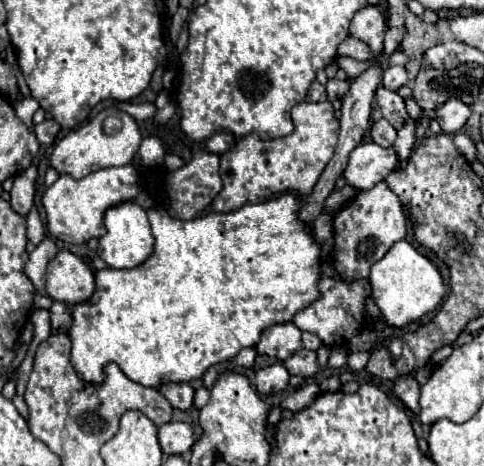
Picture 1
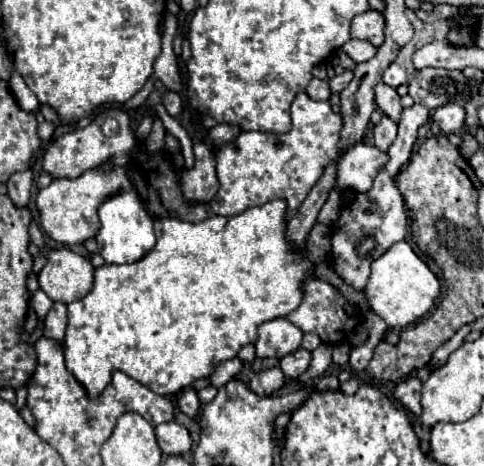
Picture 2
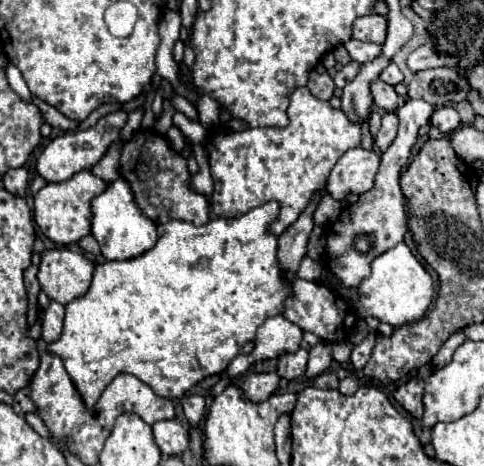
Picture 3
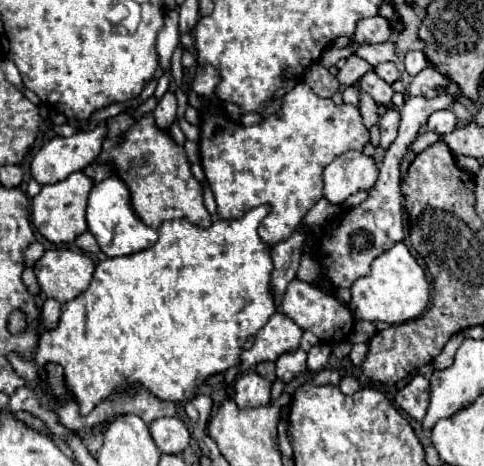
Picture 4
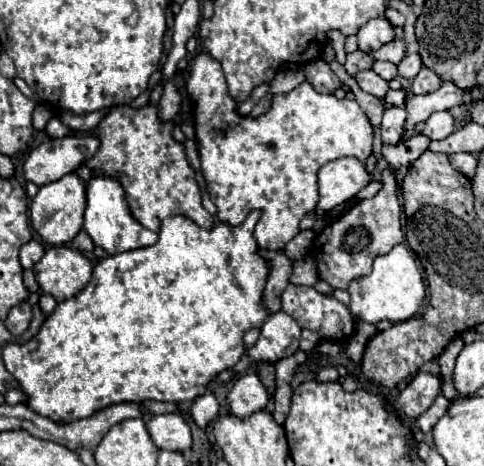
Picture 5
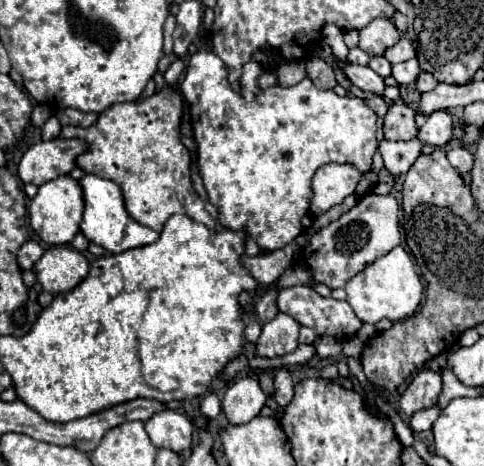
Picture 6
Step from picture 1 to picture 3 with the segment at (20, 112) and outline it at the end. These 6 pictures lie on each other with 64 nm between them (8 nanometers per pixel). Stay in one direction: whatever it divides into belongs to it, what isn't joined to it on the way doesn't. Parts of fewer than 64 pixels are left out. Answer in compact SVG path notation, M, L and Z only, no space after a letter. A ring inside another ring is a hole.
M10 64L10 66L6 68L6 76L8 76L8 82L10 82L12 90L14 90L24 102L32 102L32 94L30 94L30 90L28 90L28 86L26 86L26 82L24 82L20 70Z

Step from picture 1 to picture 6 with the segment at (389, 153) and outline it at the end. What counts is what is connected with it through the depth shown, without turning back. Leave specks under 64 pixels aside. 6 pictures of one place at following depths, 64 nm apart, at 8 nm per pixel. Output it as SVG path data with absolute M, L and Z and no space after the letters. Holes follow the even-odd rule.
M326 164L316 170L312 180L312 206L310 212L320 216L328 212L332 206L340 204L346 196L356 192L356 184L360 182L362 174L352 168L352 164Z

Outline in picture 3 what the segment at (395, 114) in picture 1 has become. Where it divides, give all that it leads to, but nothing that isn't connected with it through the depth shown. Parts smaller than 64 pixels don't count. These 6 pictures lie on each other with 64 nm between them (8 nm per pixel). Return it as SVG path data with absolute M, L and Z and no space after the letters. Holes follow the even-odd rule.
M374 80L372 86L372 96L374 96L374 104L386 112L396 112L398 108L398 94L390 84L384 84L382 80Z

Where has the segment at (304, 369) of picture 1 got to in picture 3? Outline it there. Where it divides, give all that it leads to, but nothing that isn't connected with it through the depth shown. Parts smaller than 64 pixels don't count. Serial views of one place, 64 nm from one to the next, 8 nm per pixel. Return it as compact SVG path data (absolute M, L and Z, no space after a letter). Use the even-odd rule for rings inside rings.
M300 348L292 354L284 354L278 360L278 374L286 380L298 378L306 372L306 362L308 362L308 352L304 348Z

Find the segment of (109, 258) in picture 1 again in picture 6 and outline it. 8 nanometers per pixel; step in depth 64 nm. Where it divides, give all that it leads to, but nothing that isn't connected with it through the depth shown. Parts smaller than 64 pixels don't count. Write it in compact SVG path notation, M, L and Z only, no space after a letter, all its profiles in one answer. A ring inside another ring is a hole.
M86 174L82 180L82 190L84 190L84 218L82 218L82 234L102 246L104 250L112 252L112 254L118 254L118 252L124 252L124 250L130 250L130 248L138 248L138 246L146 246L146 244L152 244L158 240L158 232L138 224L128 212L126 212L126 206L124 206L124 198L122 198L122 190L116 182L112 180L106 180L106 178L100 178L100 176L94 176L94 174Z

